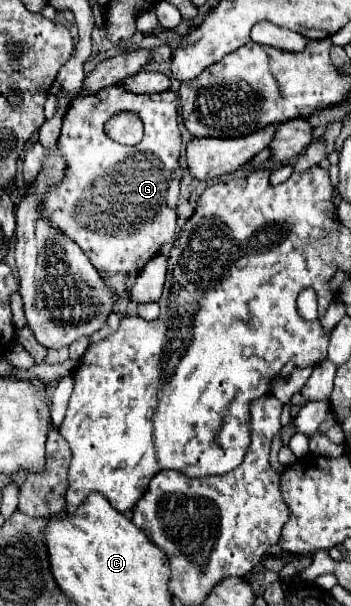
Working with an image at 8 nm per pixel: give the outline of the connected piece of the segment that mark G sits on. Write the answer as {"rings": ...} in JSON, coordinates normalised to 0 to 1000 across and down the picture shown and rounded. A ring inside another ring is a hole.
{"rings":[[[322,139],[299,142],[265,158],[208,165],[197,185],[179,195],[162,241],[191,267],[185,290],[162,307],[140,314],[140,320],[117,327],[111,347],[145,373],[225,403],[225,409],[248,419],[248,426],[293,459],[322,452],[390,452],[499,386],[510,314],[521,297],[521,281],[510,274],[516,218],[504,208],[504,178],[510,162],[499,158],[499,152],[476,149],[459,155],[385,155],[345,139]],[[339,182],[373,182],[402,191],[413,221],[396,238],[356,241],[339,234],[316,234],[293,221],[293,205],[316,188],[333,188]]]}

